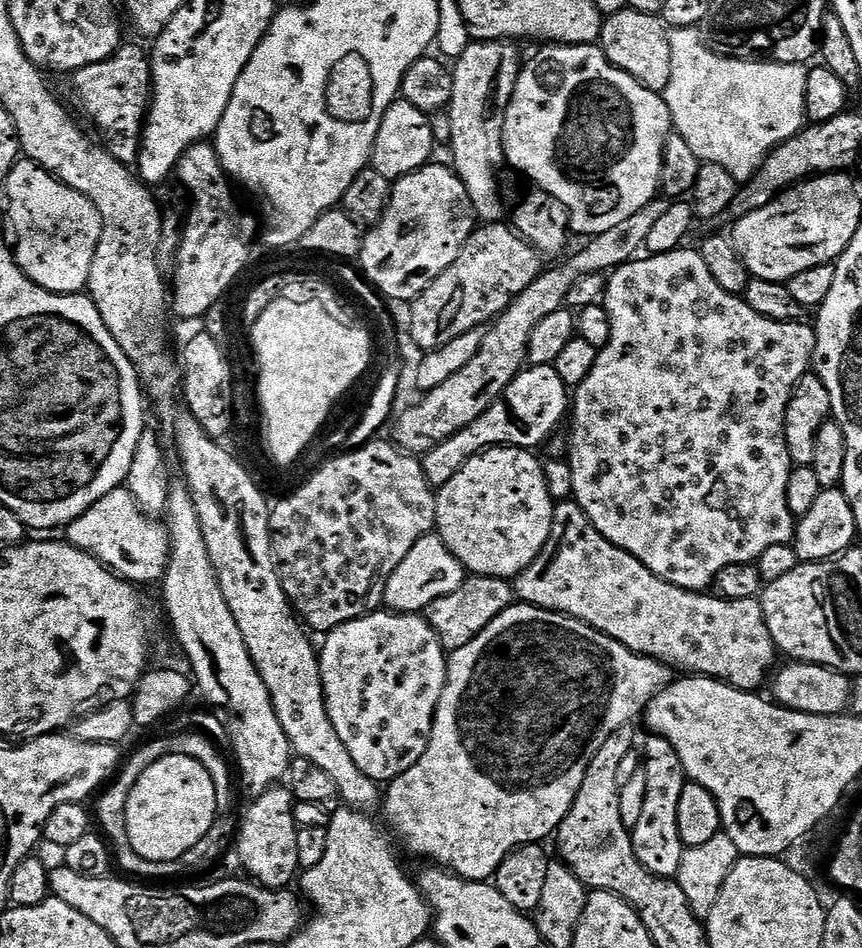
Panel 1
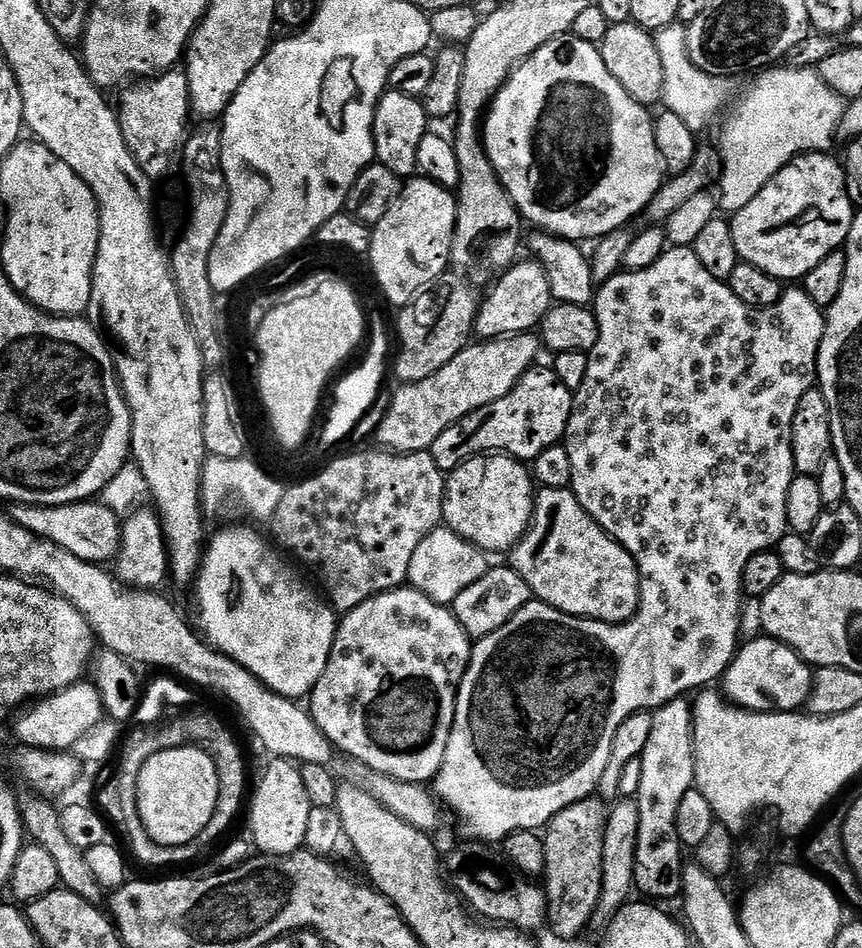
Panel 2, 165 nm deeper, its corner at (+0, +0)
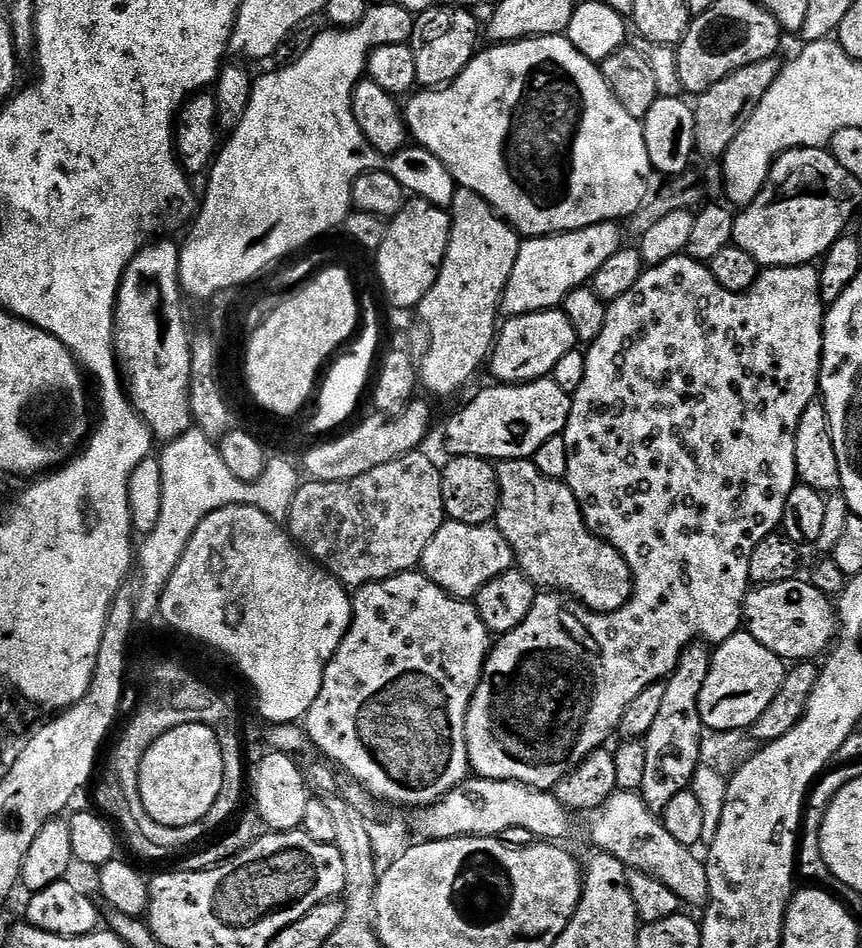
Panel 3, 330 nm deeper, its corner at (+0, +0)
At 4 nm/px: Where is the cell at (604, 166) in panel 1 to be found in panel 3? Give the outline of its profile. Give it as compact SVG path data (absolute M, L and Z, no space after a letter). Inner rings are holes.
M557 34L554 36L533 36L526 40L514 40L511 44L493 43L491 46L488 46L492 48L486 49L485 52L484 49L477 51L476 55L472 57L472 61L466 66L466 70L462 70L462 74L458 74L458 78L456 80L452 80L450 83L445 84L444 87L439 90L417 91L415 95L407 101L409 104L407 105L405 103L402 108L404 121L408 123L409 137L411 137L411 139L415 141L419 147L425 148L430 152L430 154L434 154L436 158L440 159L443 166L446 166L446 170L450 172L459 187L465 188L466 190L481 196L483 200L496 211L496 215L503 216L504 219L516 229L517 233L523 234L528 238L533 236L550 236L557 232L573 232L579 228L594 226L595 224L623 221L625 218L632 216L634 214L634 210L638 210L638 206L642 206L642 198L646 198L650 191L648 179L650 179L651 176L654 176L654 169L652 163L650 162L650 154L646 154L646 138L644 137L643 123L639 120L635 120L630 114L626 114L625 108L622 107L622 102L618 102L618 98L614 98L614 94L610 90L610 86L606 82L606 78L602 78L599 63L595 60L591 60L590 58L586 58L582 53L580 53L579 47L577 47L573 41L571 44L566 37L567 35Z

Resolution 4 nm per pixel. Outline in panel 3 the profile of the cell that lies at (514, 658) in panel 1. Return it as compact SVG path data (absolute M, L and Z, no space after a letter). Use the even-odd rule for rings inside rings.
M681 254L661 264L645 267L644 273L638 278L638 282L634 282L634 286L630 286L630 290L626 290L626 294L622 294L622 298L611 301L607 305L607 310L606 322L602 326L602 334L598 334L595 342L587 345L584 352L586 378L582 378L582 386L578 386L578 390L572 396L572 409L568 415L568 425L564 427L562 433L568 451L566 483L574 494L574 498L578 498L584 521L588 523L588 529L595 536L600 537L601 540L605 540L610 546L614 546L619 550L622 558L626 558L626 562L632 571L632 597L628 599L628 604L619 608L617 612L593 612L585 608L583 604L569 598L563 592L544 590L537 595L534 606L530 610L530 614L526 614L524 621L514 630L503 633L493 643L488 650L488 661L484 664L483 674L480 676L480 682L468 707L466 730L464 731L466 750L468 751L468 767L481 780L509 780L510 782L525 784L531 788L555 789L557 782L580 765L591 752L596 752L609 743L607 740L614 736L614 733L620 727L622 714L626 714L626 706L630 706L630 702L634 702L634 698L638 698L638 694L642 694L642 690L646 690L646 686L667 681L676 667L680 665L680 655L694 641L707 642L709 645L715 646L721 644L726 638L733 636L735 632L741 631L744 618L744 599L747 598L750 591L750 581L748 579L750 574L750 554L754 554L754 546L758 541L766 538L771 532L775 532L781 527L784 511L786 510L786 498L790 498L790 490L795 488L798 483L796 463L794 462L794 438L798 434L798 418L802 418L806 406L810 406L817 399L820 391L820 360L824 356L824 314L826 306L820 300L820 274L815 267L769 267L767 270L761 271L759 280L756 281L756 285L750 291L731 292L730 290L722 290L722 286L718 286L718 282L714 282L707 263L691 260L687 254Z

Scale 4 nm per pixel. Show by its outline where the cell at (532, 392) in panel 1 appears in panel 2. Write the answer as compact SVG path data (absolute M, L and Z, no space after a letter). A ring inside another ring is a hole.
M533 367L531 372L527 372L506 394L506 398L498 398L498 402L490 402L478 410L474 410L466 418L462 418L454 426L442 430L438 438L433 442L430 449L434 462L440 468L441 472L447 474L456 469L464 460L471 456L483 456L485 454L503 454L505 456L515 456L521 462L531 462L535 460L542 450L550 446L561 443L565 439L568 423L572 417L574 407L574 393L562 382L558 382L558 374L551 367L540 368Z

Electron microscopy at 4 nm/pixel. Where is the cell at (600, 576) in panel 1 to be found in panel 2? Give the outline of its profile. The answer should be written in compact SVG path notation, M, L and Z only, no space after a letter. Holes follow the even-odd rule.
M571 487L540 488L537 491L532 525L516 543L511 556L511 563L522 582L530 586L533 597L568 616L600 620L604 624L624 624L640 609L640 569L634 558L613 536L602 530L600 523L578 502Z

